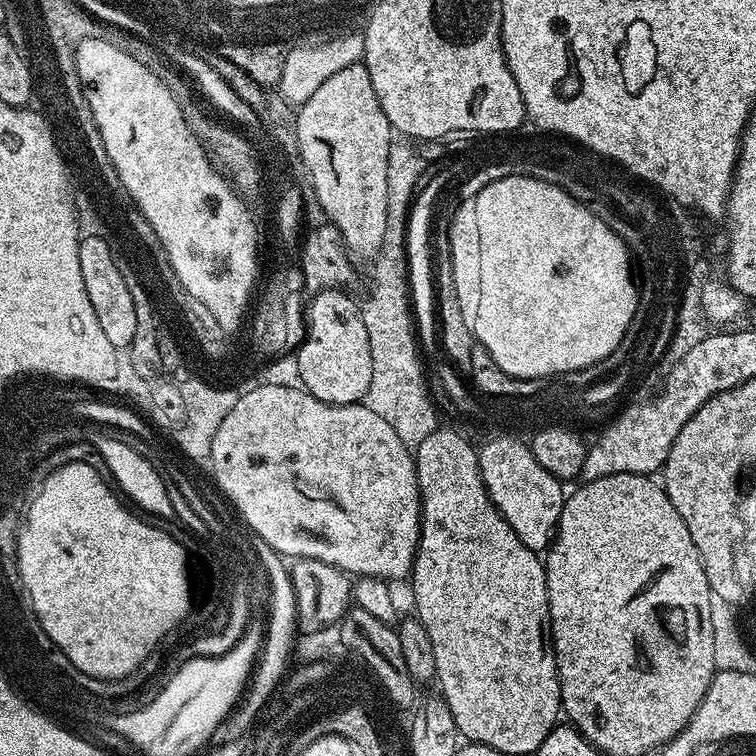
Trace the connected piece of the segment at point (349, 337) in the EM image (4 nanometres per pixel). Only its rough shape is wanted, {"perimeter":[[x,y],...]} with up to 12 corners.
{"perimeter":[[347,291],[315,293],[295,350],[304,391],[363,401],[371,346]]}

